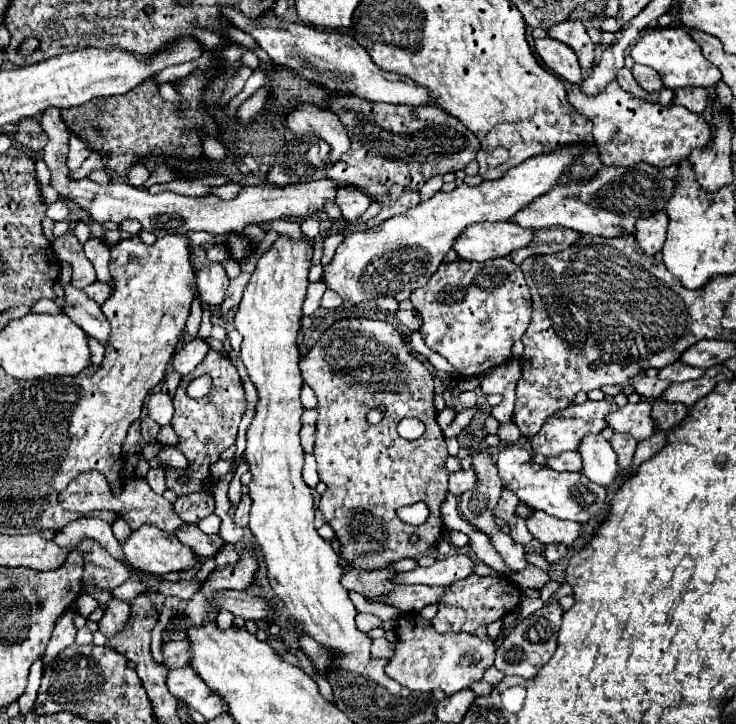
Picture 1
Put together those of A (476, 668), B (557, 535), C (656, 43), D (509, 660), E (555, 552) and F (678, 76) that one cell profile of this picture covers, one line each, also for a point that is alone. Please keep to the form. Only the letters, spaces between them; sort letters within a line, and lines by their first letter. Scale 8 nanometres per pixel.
A
B
C F
D
E

